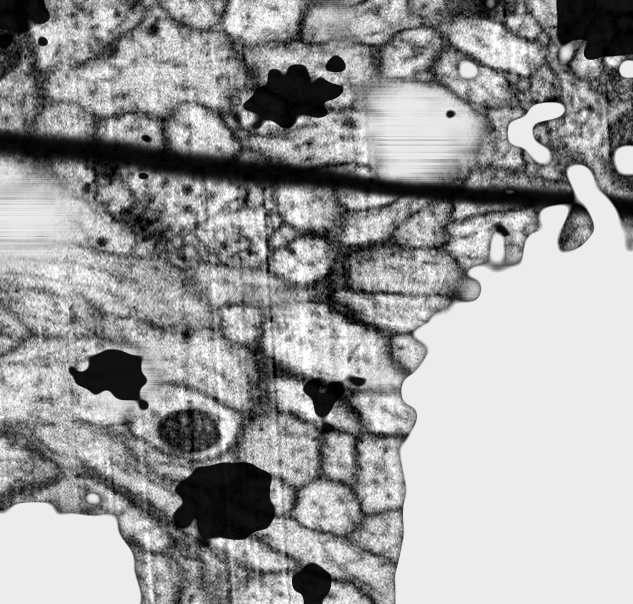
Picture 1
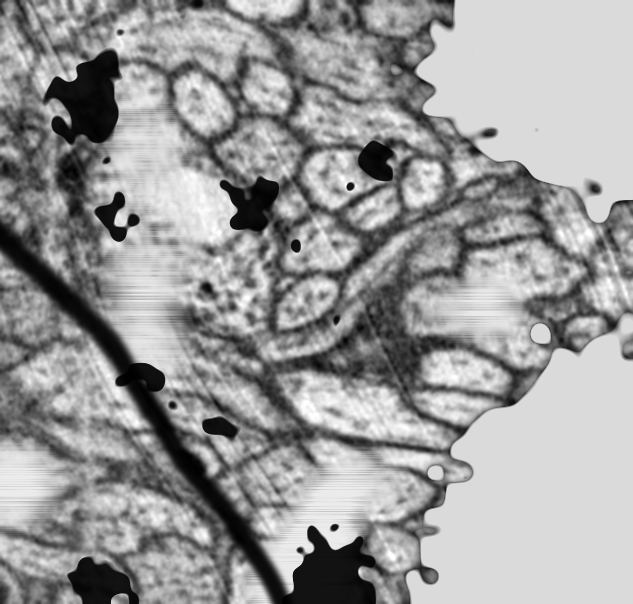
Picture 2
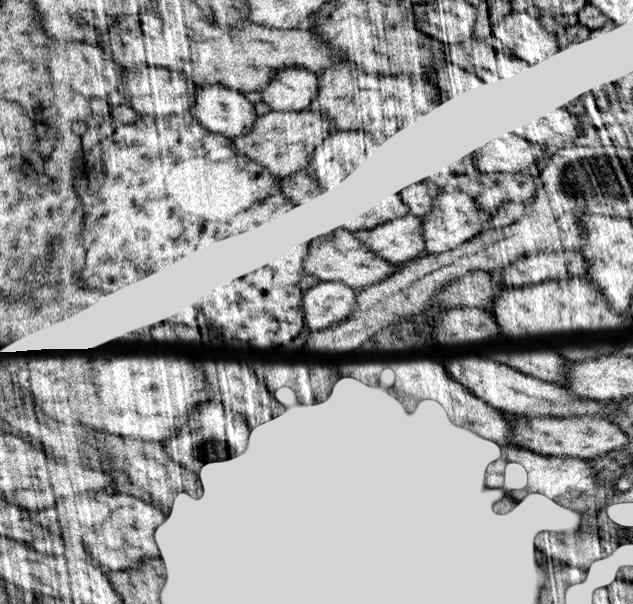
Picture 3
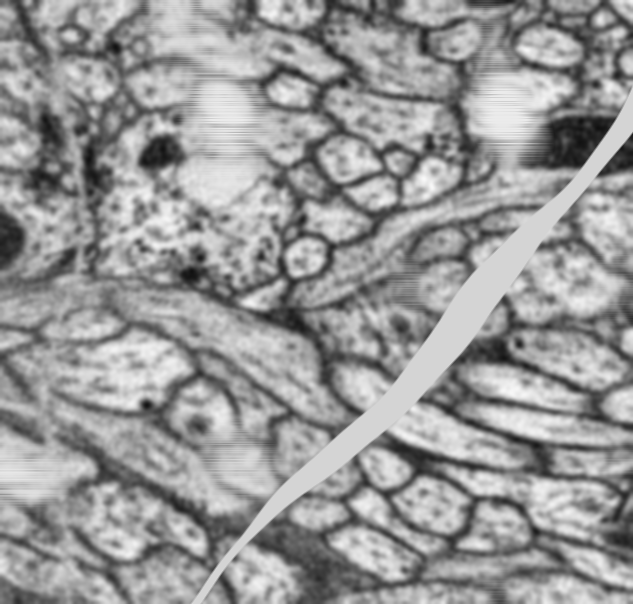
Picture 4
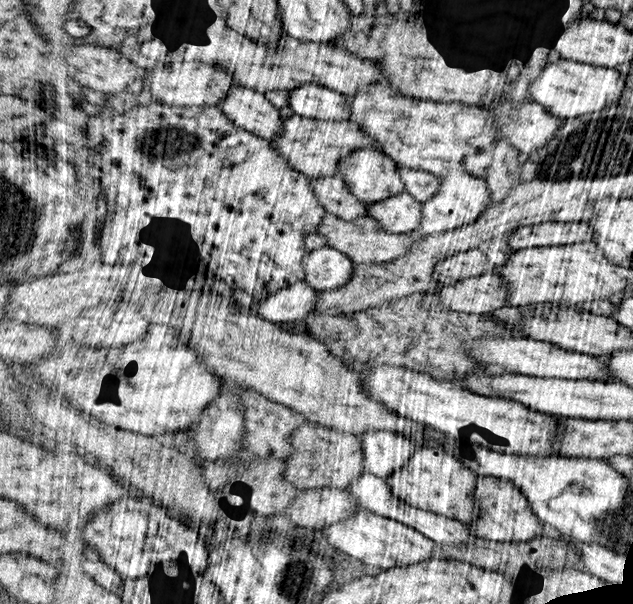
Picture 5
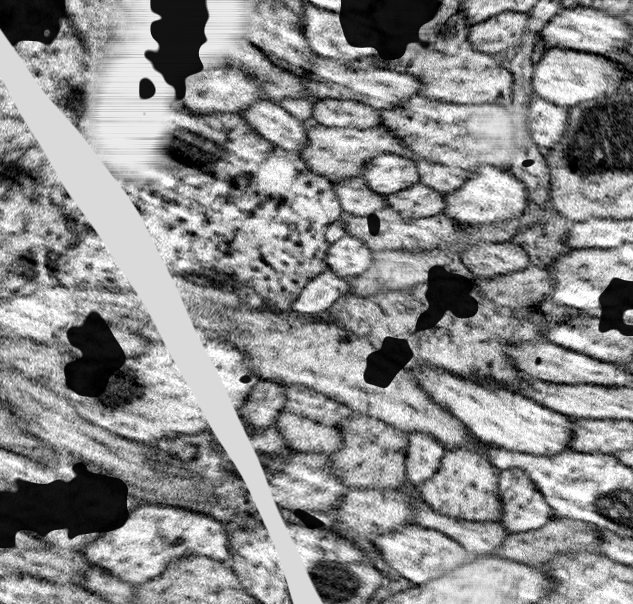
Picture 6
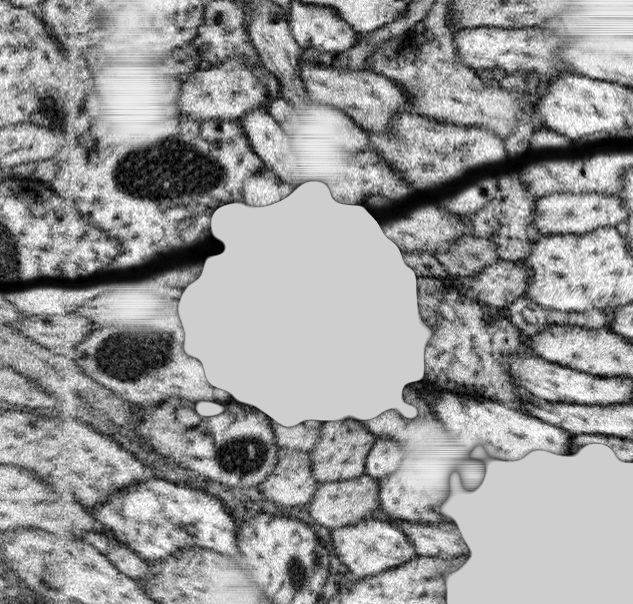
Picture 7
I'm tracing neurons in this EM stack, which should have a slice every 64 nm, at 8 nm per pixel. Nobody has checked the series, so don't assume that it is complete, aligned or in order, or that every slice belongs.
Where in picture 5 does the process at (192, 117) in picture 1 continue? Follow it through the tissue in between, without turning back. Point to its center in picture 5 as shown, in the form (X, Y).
(249, 108)

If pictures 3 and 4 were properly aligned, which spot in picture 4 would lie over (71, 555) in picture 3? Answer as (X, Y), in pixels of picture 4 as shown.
(63, 553)

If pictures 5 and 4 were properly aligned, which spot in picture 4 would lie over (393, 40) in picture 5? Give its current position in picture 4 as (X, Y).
(382, 43)

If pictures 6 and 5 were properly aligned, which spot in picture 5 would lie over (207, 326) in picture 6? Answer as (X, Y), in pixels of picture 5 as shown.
(186, 321)

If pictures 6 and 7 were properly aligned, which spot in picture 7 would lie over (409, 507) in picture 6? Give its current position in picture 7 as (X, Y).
(356, 500)

